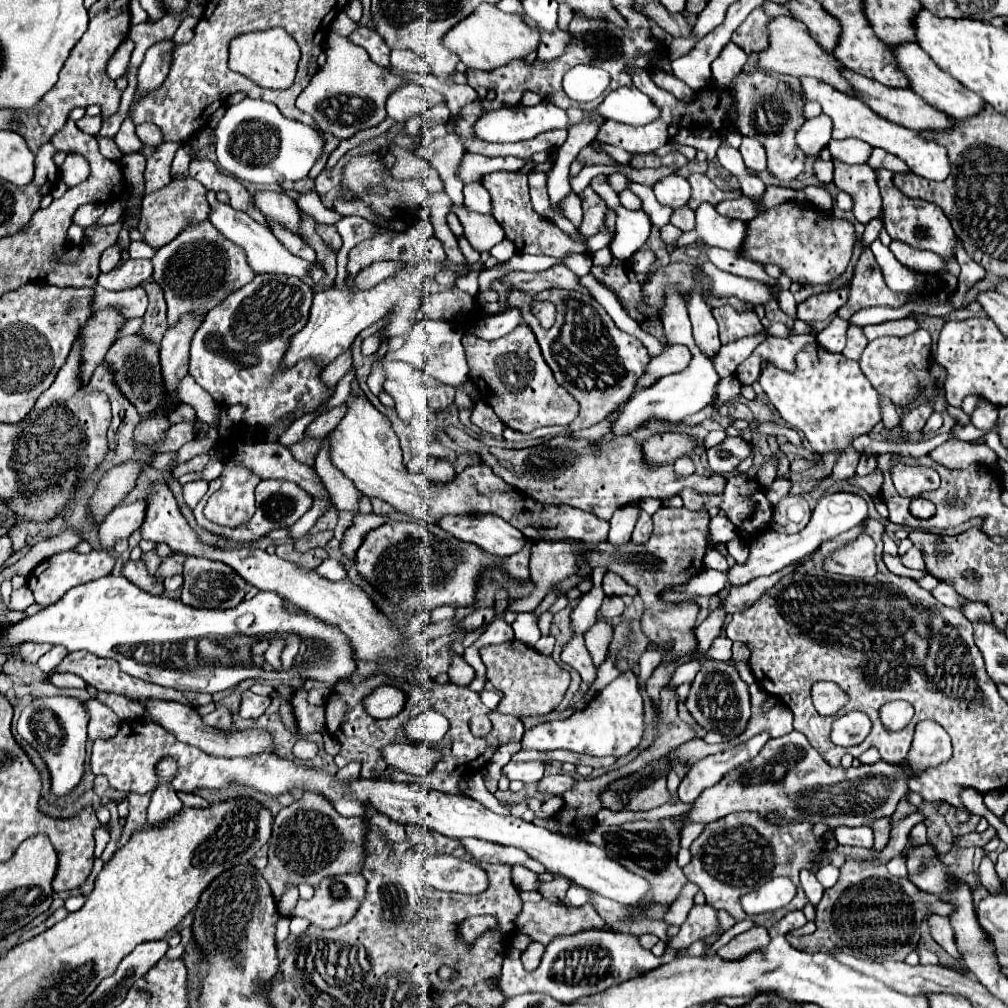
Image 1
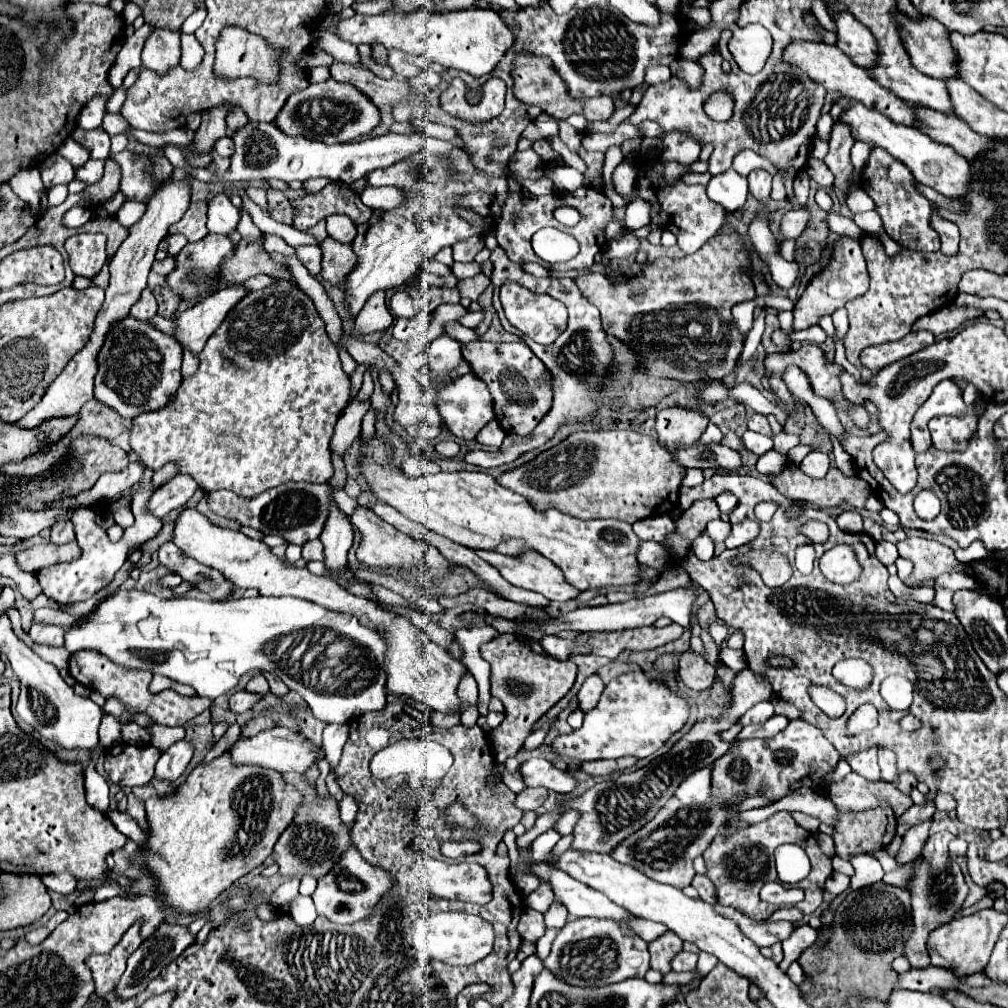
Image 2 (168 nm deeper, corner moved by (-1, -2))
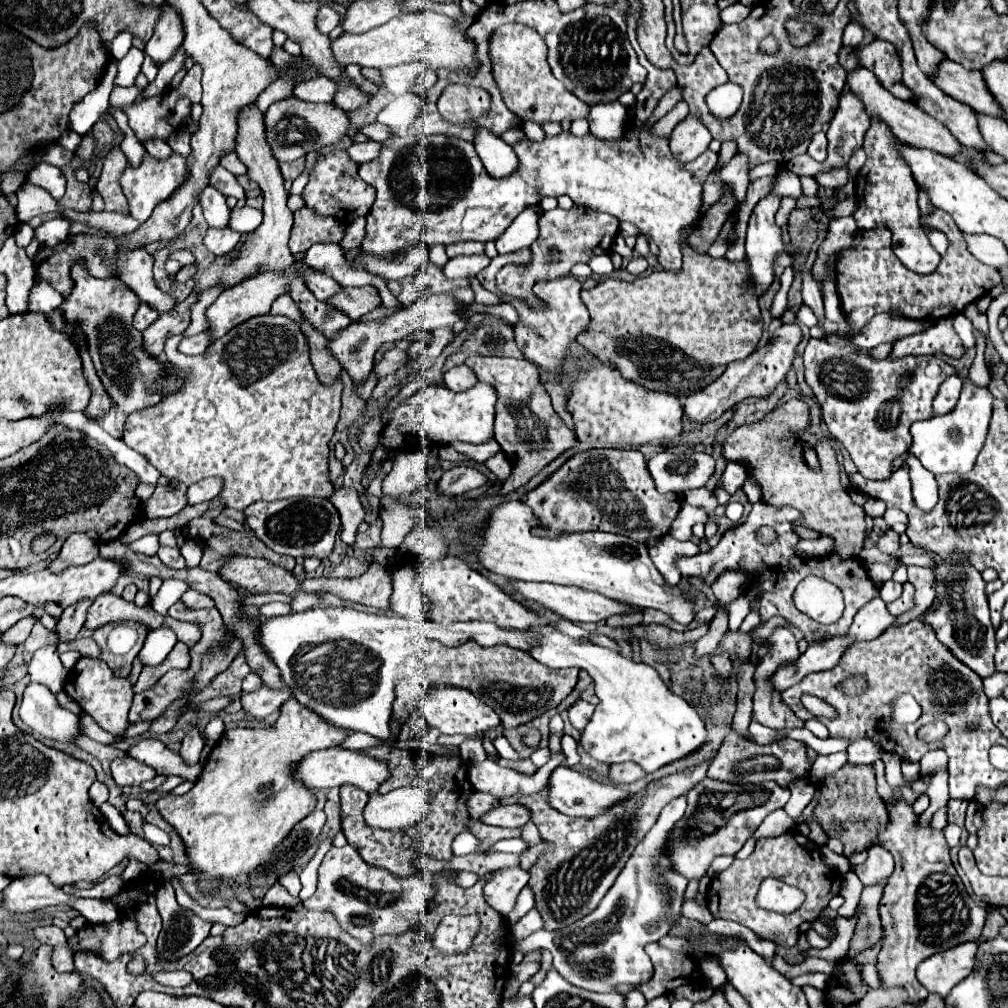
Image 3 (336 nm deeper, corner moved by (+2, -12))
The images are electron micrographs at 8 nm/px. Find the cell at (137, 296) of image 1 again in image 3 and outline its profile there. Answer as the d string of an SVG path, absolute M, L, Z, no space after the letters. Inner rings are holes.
M140 303L140 307L138 307L138 311L136 311L136 315L134 315L134 327L138 329L138 331L144 331L150 323L154 323L158 319L158 311L156 309L152 309L150 305L146 305L146 303Z

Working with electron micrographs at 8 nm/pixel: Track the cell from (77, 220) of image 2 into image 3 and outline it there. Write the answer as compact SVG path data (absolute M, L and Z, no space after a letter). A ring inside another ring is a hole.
M56 217L56 219L44 221L42 225L38 225L34 229L34 235L40 241L40 245L58 245L58 243L66 241L68 229L70 229L70 223L62 217Z

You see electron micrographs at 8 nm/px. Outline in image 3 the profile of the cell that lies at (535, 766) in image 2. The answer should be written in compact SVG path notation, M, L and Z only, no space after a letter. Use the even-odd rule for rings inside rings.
M560 765L552 775L550 775L550 805L554 809L558 809L564 815L570 817L596 817L602 815L604 811L608 811L608 807L614 807L614 803L620 803L624 799L628 799L632 793L618 789L616 785L610 783L600 783L594 781L592 777L570 769L566 765Z

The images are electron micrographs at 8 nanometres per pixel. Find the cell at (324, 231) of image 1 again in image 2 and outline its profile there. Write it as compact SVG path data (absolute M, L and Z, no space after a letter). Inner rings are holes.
M325 237L321 241L321 251L323 251L323 261L321 261L321 275L331 281L333 285L339 285L345 275L353 269L357 263L357 257L351 249L349 243L339 243L333 237Z

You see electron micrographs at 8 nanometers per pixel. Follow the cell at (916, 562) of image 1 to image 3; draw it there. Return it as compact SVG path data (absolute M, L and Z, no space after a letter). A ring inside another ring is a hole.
M952 553L948 559L938 559L932 567L932 573L936 577L936 599L940 601L938 607L930 607L920 621L930 625L936 633L936 639L940 639L940 643L944 643L944 647L948 647L952 651L952 655L956 655L956 659L960 659L966 667L970 667L974 673L978 673L980 677L988 677L994 673L994 653L996 653L996 635L990 623L990 611L988 611L988 599L986 599L986 581L982 579L980 571L976 571L970 561L966 557L958 557L956 553Z

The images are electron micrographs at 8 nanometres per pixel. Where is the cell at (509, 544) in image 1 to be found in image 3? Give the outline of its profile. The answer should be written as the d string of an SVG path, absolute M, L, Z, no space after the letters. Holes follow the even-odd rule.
M514 581L514 587L526 599L536 601L536 603L544 605L546 609L558 613L560 617L570 619L570 621L578 621L578 623L600 623L600 621L606 621L612 615L630 615L630 613L640 611L636 607L624 605L624 603L614 601L614 599L606 599L600 593L584 591L580 587L562 587L562 585L552 585L552 583L524 583L524 581Z

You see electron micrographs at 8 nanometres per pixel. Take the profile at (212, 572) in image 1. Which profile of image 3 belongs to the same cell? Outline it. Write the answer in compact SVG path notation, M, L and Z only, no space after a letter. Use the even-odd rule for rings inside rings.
M160 547L158 549L158 557L166 567L172 569L184 569L184 557L180 555L180 549L172 549L172 547Z

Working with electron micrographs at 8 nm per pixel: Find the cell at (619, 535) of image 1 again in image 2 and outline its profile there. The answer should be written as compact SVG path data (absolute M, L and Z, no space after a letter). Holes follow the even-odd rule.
M593 673L593 675L589 675L587 679L585 679L585 683L583 683L583 687L579 689L579 693L577 693L577 697L579 697L579 707L583 709L583 711L589 711L589 709L593 709L595 705L597 705L597 701L599 701L599 697L601 697L601 693L603 693L603 681L601 681L601 677L597 675L597 673Z

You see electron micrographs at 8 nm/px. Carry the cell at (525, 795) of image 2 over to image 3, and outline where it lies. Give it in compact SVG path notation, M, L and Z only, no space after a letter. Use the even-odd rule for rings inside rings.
M498 805L496 809L484 813L480 817L480 823L494 825L494 827L520 827L528 819L530 819L530 811L524 809L522 805L508 805L508 807Z

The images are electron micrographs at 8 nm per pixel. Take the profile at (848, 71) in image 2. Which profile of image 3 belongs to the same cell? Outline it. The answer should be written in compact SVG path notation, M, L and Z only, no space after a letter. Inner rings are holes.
M858 67L858 69L854 69L854 71L848 73L848 79L846 79L846 81L848 81L848 85L850 85L850 91L856 93L856 95L862 99L862 103L866 105L868 115L872 115L872 117L876 115L876 117L880 117L882 121L886 121L886 123L892 127L894 135L896 135L902 143L908 143L910 147L932 149L932 151L936 151L936 153L940 153L940 155L948 155L948 157L954 157L954 159L958 159L958 155L962 153L962 145L958 143L958 139L954 139L954 135L952 135L940 121L936 121L934 117L930 117L928 113L924 113L924 111L922 111L920 107L916 107L914 103L904 103L904 101L892 97L890 91L886 91L886 89L880 85L880 81L876 79L876 75L874 75L872 71L868 71L868 69L864 69L864 67Z

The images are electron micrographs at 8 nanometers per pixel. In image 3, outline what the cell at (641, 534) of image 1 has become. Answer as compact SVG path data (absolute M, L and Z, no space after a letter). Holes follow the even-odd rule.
M670 535L662 537L658 545L650 549L650 557L656 565L656 569L664 575L668 585L678 585L682 575L676 567L676 555L696 555L700 549L692 541L678 541Z

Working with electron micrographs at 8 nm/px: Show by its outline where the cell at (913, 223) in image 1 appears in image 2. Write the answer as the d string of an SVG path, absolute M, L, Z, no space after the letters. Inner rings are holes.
M873 147L867 167L861 175L861 187L867 191L867 195L875 201L877 213L883 219L883 225L887 233L905 249L911 251L939 251L939 235L931 229L931 201L927 201L921 193L913 187L913 175L911 171L901 163L895 161L889 153L883 149Z

